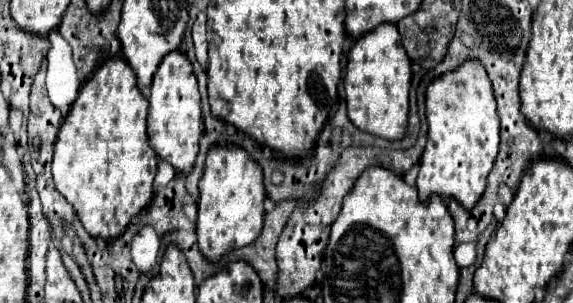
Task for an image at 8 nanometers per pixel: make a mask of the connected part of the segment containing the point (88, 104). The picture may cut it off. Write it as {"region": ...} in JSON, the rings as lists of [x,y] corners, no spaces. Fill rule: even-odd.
{"region":[[[119,58],[105,60],[83,84],[55,142],[55,188],[75,208],[93,238],[119,238],[131,218],[153,200],[157,156],[147,134],[147,98],[135,84],[135,74]]]}

